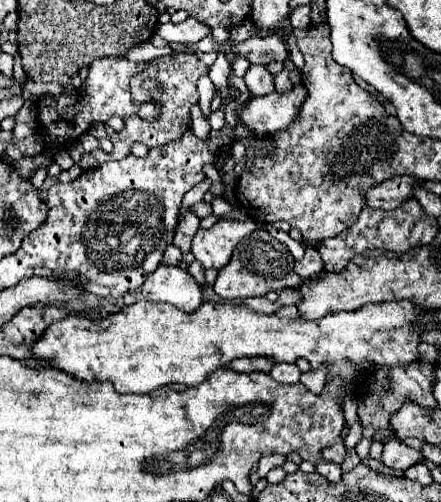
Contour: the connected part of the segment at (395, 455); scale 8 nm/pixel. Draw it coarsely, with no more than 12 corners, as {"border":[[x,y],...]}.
{"border":[[399,439],[383,443],[381,463],[405,471],[423,461],[421,451]]}

